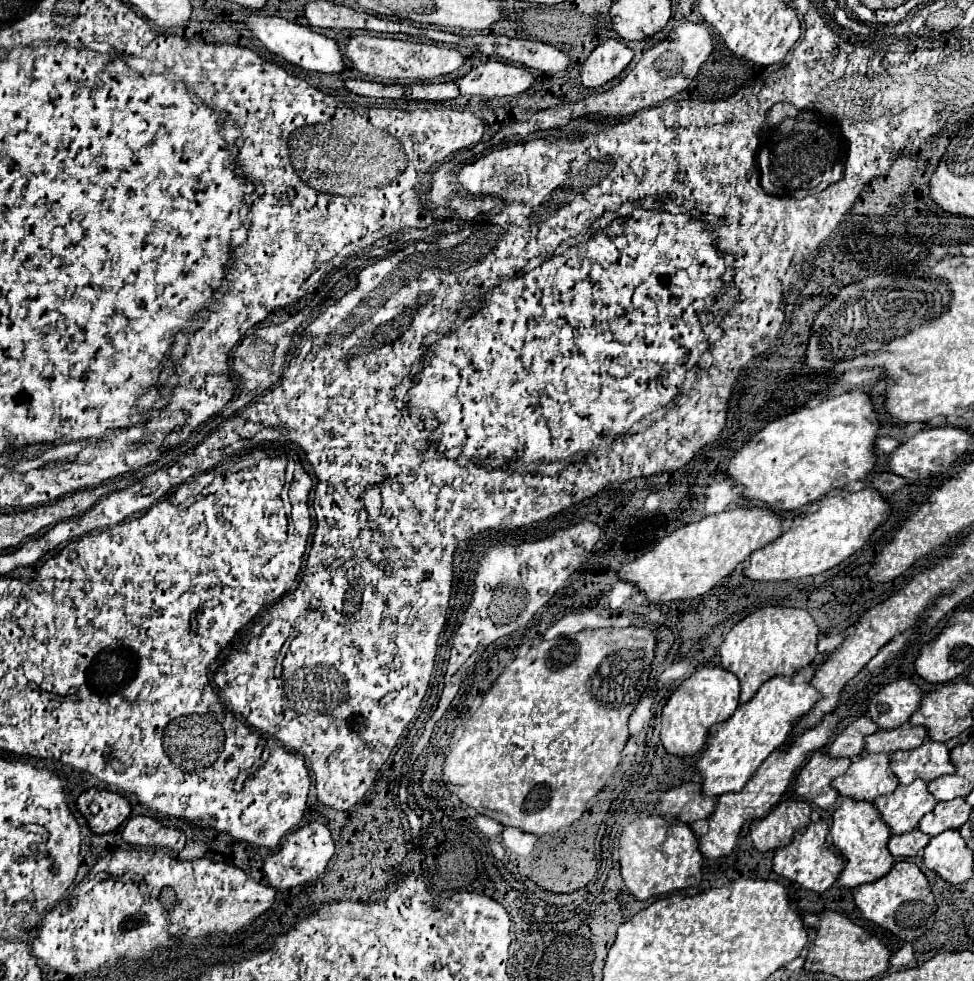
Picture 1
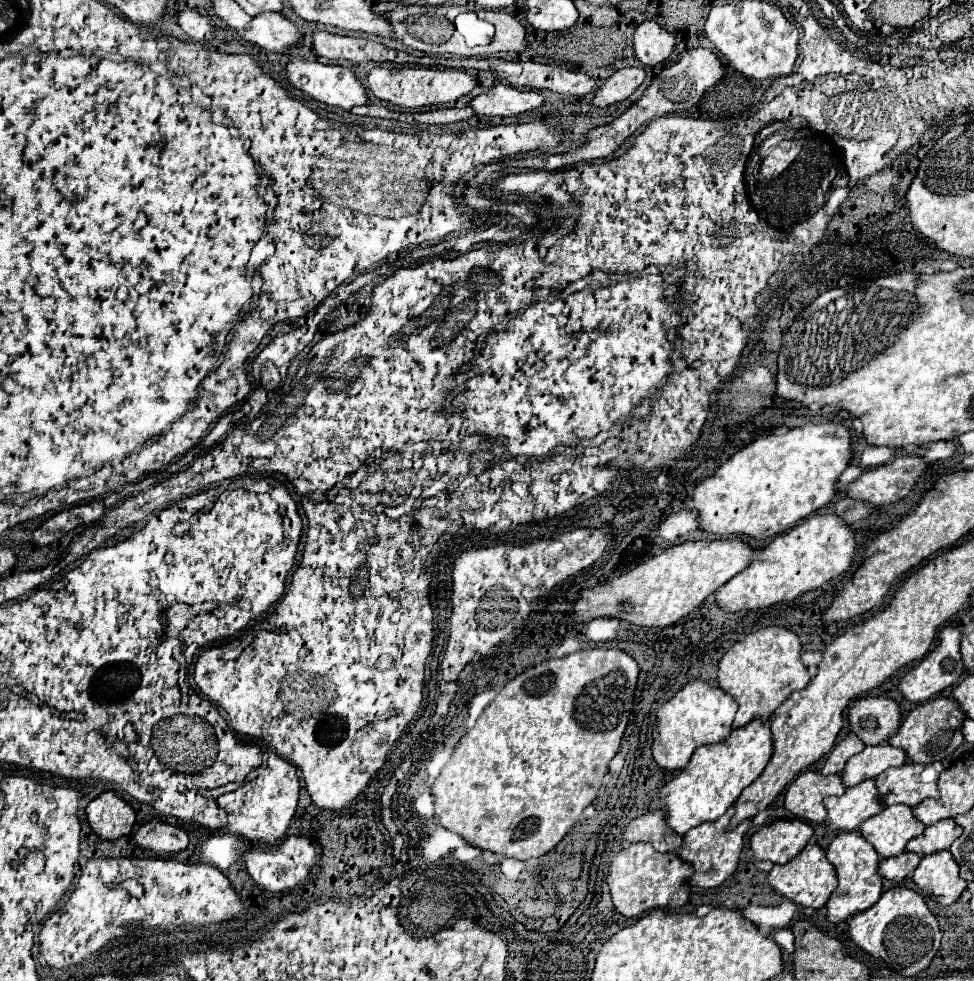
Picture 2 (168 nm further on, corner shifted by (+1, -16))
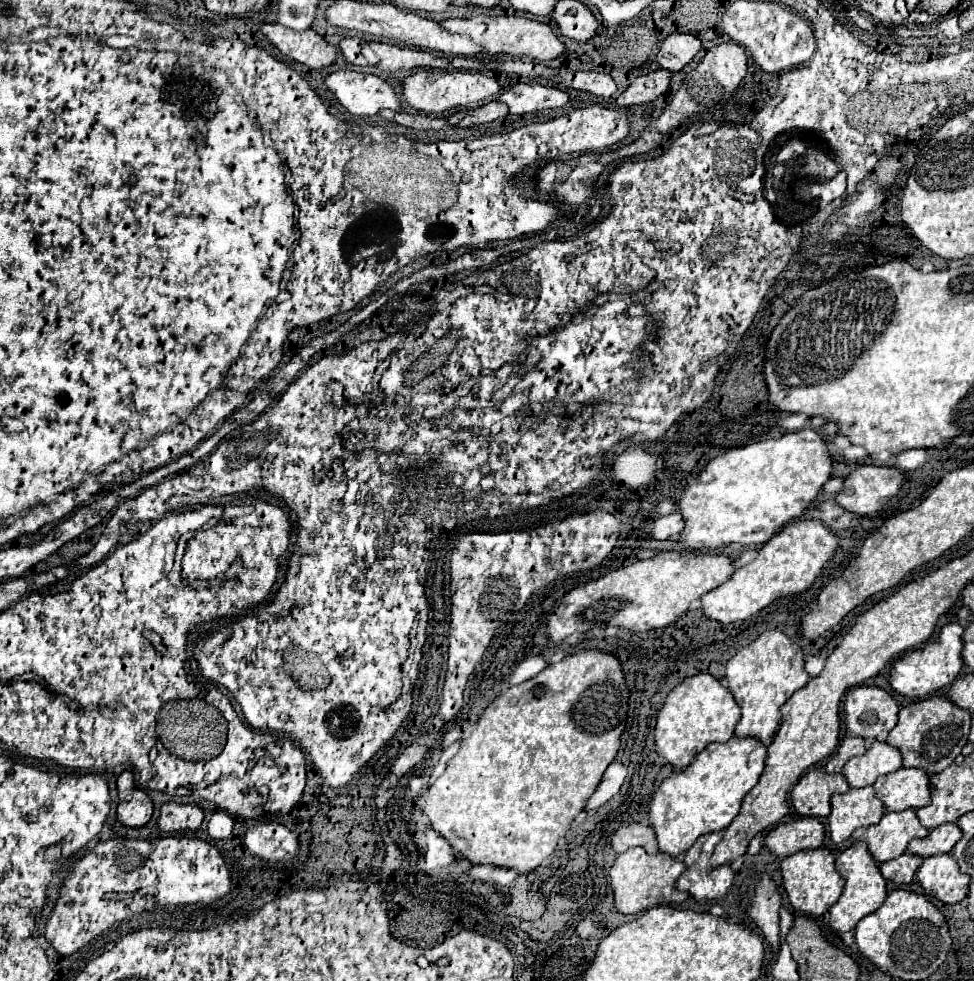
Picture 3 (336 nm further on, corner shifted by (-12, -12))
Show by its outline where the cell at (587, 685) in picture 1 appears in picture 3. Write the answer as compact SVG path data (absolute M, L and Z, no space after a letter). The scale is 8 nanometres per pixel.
M598 650L566 656L532 680L500 694L480 716L478 728L460 742L460 750L444 774L428 788L422 812L430 818L432 830L448 840L456 858L466 858L474 866L492 864L520 874L538 868L554 852L574 816L584 810L604 770L614 760L626 722L628 694L618 658Z

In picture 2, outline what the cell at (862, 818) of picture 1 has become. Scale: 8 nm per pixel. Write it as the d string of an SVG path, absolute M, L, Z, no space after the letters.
M847 830L847 832L839 832L835 836L835 840L831 842L831 846L827 848L827 860L835 866L837 870L837 878L839 878L839 886L835 888L835 892L831 894L829 902L827 902L827 918L831 922L841 922L853 914L857 914L859 910L867 910L869 906L873 906L881 892L883 892L883 878L879 874L879 854L877 850L861 836L859 830Z

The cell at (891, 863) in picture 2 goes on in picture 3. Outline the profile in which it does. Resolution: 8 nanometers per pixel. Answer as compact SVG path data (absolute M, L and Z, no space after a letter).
M904 852L902 856L880 864L880 874L886 880L894 882L894 884L908 884L914 878L914 874L916 874L916 870L918 870L920 864L922 864L920 856Z

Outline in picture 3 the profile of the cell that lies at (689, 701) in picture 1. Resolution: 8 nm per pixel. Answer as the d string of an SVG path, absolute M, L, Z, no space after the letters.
M696 674L682 680L668 694L662 710L658 712L654 728L656 752L674 768L684 770L710 742L728 742L734 736L738 720L740 708L730 690L710 674Z

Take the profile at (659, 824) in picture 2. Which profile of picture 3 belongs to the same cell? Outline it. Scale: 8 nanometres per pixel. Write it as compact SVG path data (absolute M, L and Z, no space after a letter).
M630 824L630 826L618 828L612 836L610 846L616 854L622 854L632 846L642 846L648 854L658 852L658 848L654 848L654 832L650 832L648 824Z

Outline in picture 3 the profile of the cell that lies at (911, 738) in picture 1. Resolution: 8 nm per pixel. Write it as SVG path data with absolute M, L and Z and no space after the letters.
M876 740L862 756L846 762L842 774L850 788L862 788L874 784L878 776L892 774L898 768L902 768L902 756L898 756L898 750Z

